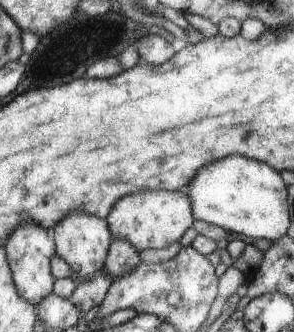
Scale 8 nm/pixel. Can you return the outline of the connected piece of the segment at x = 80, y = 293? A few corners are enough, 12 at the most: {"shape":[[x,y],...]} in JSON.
{"shape":[[103,268],[68,300],[86,314],[103,303],[112,278]]}

